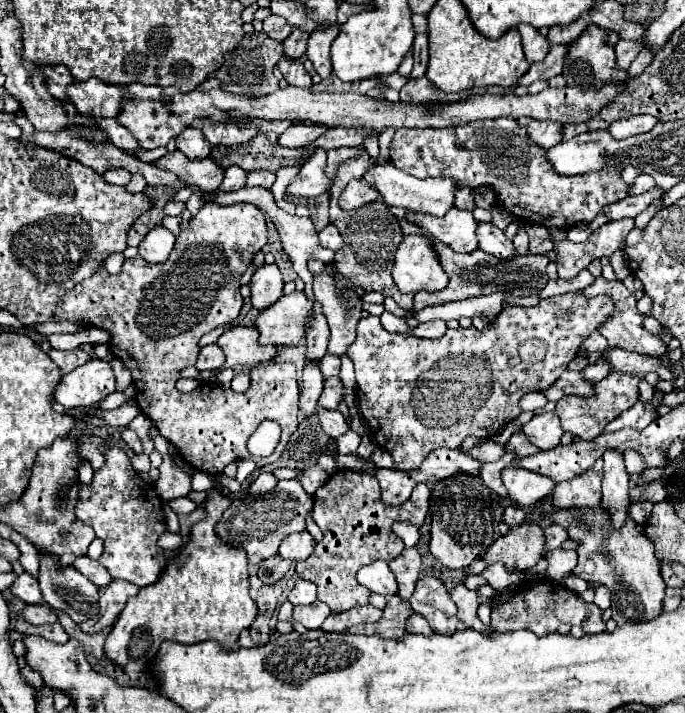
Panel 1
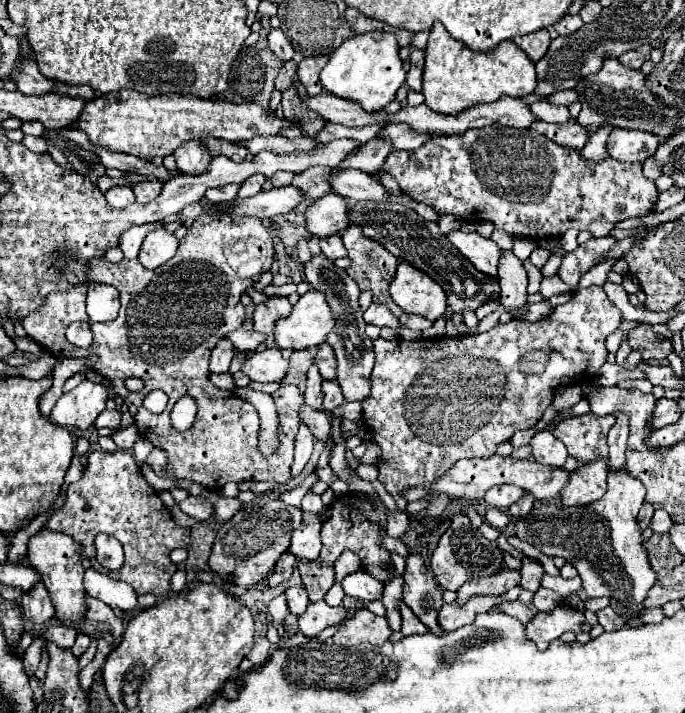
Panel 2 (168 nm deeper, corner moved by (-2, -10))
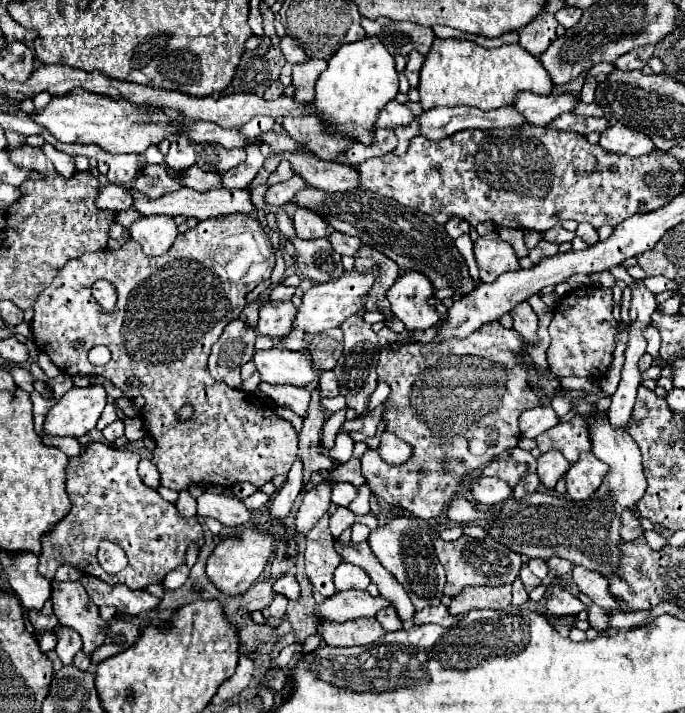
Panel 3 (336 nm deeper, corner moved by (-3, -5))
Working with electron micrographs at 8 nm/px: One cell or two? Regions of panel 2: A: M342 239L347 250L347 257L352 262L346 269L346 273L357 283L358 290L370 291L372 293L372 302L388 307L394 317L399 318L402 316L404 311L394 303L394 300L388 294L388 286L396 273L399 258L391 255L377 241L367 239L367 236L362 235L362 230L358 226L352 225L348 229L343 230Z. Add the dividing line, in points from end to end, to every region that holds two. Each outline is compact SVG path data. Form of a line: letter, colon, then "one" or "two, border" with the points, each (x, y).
A: one

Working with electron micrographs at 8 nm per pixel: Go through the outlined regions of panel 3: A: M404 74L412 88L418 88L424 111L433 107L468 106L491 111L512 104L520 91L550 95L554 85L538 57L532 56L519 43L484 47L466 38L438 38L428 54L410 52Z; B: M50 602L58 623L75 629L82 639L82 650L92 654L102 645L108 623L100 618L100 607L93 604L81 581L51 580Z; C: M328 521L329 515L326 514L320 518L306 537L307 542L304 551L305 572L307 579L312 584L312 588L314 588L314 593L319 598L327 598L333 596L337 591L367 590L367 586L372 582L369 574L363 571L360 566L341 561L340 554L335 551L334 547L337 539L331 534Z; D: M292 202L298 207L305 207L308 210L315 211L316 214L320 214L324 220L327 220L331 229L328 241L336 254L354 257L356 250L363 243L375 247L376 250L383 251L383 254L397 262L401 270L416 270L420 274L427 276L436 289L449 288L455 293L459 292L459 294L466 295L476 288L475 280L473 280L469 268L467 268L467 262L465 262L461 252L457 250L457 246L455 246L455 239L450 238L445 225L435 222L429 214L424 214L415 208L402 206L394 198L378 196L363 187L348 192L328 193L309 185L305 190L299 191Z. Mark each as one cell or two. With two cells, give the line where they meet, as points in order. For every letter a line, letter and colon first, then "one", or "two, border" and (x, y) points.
A: two, border (425, 55), (419, 71), (418, 87)
B: one
C: two, border (340, 560), (333, 573), (333, 582), (337, 590)
D: two, border (331, 230), (335, 229), (348, 235), (355, 235), (362, 242)

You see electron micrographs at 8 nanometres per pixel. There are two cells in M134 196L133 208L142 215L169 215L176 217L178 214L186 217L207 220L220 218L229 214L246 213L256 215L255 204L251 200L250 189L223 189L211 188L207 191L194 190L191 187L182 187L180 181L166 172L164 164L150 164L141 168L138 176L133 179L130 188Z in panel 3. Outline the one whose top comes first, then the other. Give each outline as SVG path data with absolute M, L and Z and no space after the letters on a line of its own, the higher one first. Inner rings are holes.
M150 164L141 168L138 176L133 179L132 189L146 198L155 200L170 192L182 188L180 181L166 172L164 164Z
M182 187L175 192L167 193L155 200L151 200L138 194L138 192L130 188L132 196L134 196L133 208L142 215L169 215L176 217L178 214L186 217L197 218L197 220L207 220L208 218L220 218L229 216L229 214L246 213L256 215L257 210L255 204L251 200L250 189L223 189L211 188L207 191L194 190L191 187Z

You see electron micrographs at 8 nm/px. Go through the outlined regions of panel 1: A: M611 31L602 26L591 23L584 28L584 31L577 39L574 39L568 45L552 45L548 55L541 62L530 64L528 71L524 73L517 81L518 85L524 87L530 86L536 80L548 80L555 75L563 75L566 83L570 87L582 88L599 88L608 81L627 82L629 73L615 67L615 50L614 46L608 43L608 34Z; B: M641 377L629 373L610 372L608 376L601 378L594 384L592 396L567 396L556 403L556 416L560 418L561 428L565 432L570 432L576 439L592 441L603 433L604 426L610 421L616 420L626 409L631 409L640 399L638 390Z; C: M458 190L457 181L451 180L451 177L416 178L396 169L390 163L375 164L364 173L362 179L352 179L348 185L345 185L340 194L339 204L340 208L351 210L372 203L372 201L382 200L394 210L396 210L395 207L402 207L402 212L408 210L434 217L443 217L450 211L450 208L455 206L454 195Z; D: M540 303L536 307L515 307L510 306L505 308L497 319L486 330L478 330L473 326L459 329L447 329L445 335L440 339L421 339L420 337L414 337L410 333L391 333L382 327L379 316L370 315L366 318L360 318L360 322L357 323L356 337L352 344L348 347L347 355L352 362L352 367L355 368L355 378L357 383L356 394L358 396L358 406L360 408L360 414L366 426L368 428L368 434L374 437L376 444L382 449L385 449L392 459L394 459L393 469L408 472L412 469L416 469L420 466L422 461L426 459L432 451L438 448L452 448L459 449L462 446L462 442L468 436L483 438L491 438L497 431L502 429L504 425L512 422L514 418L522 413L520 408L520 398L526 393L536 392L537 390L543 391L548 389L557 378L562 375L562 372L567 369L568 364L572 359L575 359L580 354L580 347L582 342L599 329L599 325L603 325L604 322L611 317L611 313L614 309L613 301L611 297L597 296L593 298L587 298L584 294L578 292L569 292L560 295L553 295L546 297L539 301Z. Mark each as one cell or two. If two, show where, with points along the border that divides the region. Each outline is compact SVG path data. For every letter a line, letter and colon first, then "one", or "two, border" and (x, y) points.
A: two, border (568, 44), (564, 59), (561, 74)
B: one
C: two, border (364, 177), (364, 180), (379, 194), (380, 199)
D: one

